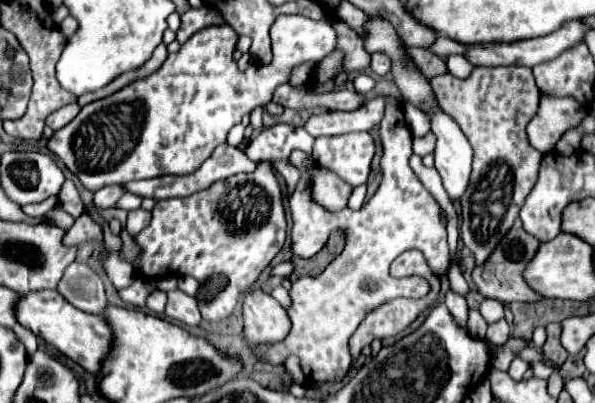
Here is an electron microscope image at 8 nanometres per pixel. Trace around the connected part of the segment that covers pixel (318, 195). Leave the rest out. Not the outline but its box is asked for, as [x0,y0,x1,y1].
[313,167,351,211]

